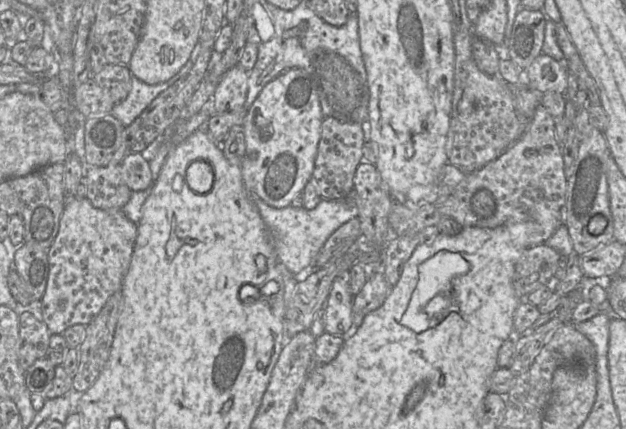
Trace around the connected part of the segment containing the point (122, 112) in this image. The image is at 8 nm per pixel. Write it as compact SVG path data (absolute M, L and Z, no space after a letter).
M197 42L186 64L176 75L166 82L156 85L148 85L132 76L131 89L128 96L124 101L114 106L111 114L116 117L124 127L130 125L161 92L165 91L179 79L187 75L195 64L199 53L200 45Z

